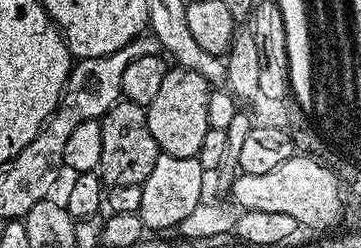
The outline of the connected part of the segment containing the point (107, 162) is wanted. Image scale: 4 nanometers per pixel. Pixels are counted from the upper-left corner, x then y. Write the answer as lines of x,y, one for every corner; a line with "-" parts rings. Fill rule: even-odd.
126,99
116,101
101,118
101,159
97,170
106,186
142,184
153,171
153,163
159,158
158,143
149,135
147,111
144,106

